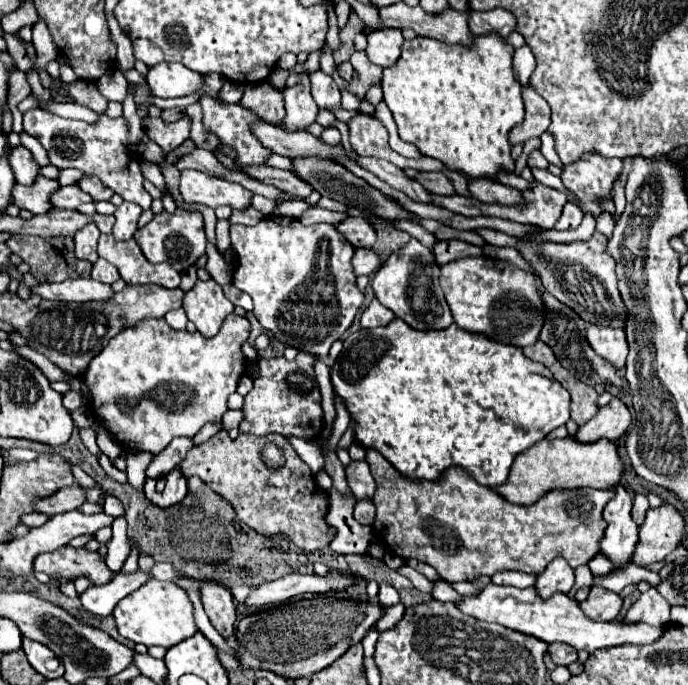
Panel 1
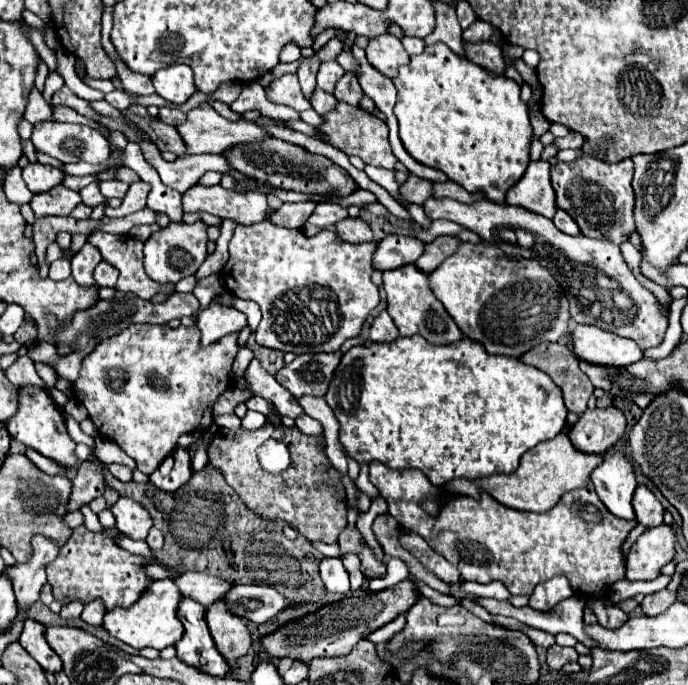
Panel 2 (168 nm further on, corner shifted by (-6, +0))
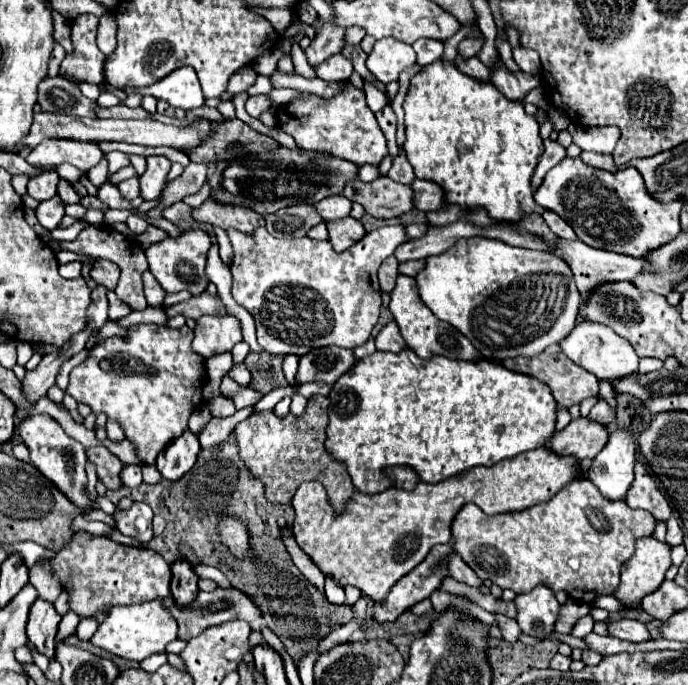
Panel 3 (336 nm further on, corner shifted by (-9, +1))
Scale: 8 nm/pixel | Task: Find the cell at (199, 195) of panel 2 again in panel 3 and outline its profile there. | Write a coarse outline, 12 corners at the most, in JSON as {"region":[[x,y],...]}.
{"region":[[205,201],[193,219],[251,235],[263,217],[249,209]]}

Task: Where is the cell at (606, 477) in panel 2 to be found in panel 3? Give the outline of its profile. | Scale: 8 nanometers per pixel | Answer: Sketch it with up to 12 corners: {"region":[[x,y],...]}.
{"region":[[613,429],[587,477],[613,501],[635,477],[627,429]]}

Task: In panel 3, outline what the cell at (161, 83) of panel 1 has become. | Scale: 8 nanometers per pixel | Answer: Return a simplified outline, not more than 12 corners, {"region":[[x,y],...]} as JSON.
{"region":[[179,67],[139,89],[181,109],[205,97],[193,67]]}

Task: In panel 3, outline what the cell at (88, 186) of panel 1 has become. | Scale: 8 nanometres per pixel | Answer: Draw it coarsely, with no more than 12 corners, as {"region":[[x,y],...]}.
{"region":[[139,177],[117,185],[127,199],[139,197]]}

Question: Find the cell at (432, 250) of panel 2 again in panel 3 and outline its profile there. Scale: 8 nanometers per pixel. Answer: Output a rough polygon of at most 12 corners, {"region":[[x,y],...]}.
{"region":[[425,261],[399,263],[399,275],[415,277]]}

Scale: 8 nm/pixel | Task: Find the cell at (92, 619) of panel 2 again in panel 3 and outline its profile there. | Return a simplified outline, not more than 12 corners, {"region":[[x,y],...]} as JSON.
{"region":[[93,617],[81,619],[77,637],[89,641],[97,631],[97,621]]}

